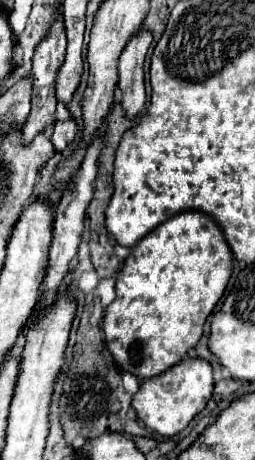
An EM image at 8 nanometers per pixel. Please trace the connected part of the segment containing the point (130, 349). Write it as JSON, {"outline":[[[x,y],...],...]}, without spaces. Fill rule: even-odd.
{"outline":[[[202,212],[176,214],[154,228],[148,236],[144,236],[124,260],[124,266],[116,278],[116,298],[104,310],[102,330],[116,366],[144,380],[160,376],[162,372],[178,364],[200,340],[206,318],[222,298],[230,274],[232,252],[222,236],[220,226]]]}

